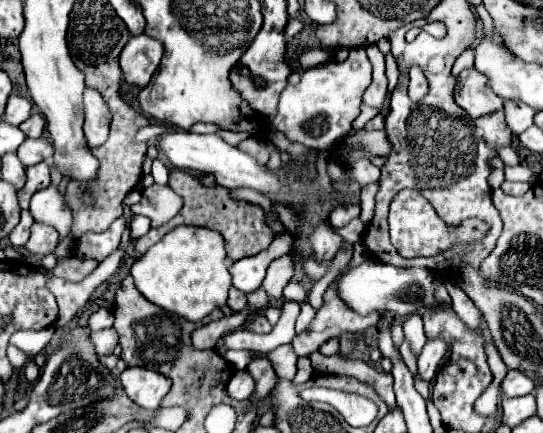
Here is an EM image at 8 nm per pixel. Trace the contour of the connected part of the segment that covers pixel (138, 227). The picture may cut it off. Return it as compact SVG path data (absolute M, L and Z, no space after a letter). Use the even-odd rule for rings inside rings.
M136 216L136 218L130 222L130 238L132 238L132 240L138 240L138 238L144 236L148 230L150 230L150 222L148 222L148 218L144 218L144 216Z

